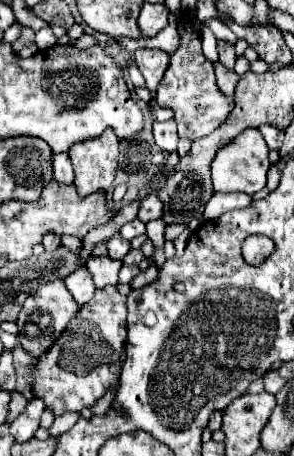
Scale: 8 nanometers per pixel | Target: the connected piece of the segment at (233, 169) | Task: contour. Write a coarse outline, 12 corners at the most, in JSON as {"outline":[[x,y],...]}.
{"outline":[[244,130],[210,166],[214,192],[266,186],[268,146]]}

